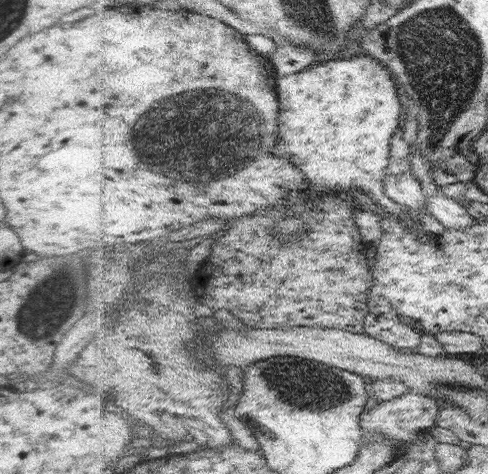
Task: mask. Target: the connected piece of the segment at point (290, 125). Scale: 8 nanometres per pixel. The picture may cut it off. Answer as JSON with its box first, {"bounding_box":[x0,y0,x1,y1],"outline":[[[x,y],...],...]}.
{"bounding_box":[278,57,413,219],"outline":[[[371,57],[329,61],[321,67],[317,67],[316,63],[307,71],[279,79],[278,90],[283,105],[280,143],[283,145],[285,155],[301,171],[307,173],[307,179],[319,187],[345,187],[345,189],[363,187],[365,193],[373,193],[391,209],[389,211],[391,217],[396,219],[400,215],[405,219],[410,210],[387,193],[386,179],[389,173],[393,175],[411,173],[413,147],[405,139],[405,131],[400,129],[403,103],[399,97],[397,83],[393,81],[393,75],[385,64]]]}

